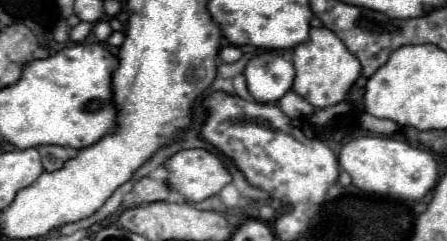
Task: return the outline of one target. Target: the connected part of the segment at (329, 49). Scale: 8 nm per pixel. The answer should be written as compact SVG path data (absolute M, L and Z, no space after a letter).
M313 27L309 31L309 41L297 45L293 51L293 65L297 71L293 91L305 97L315 109L341 103L347 97L353 83L357 81L357 77L361 75L359 59L351 55L343 41L327 27Z

